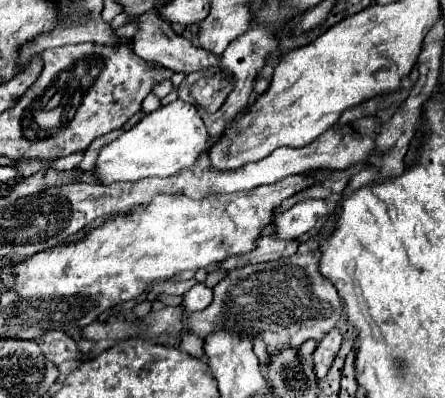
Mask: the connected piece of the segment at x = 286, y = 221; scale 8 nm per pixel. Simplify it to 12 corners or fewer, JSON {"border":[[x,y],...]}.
{"border":[[306,199],[274,217],[274,235],[296,239],[328,215],[322,199]]}

